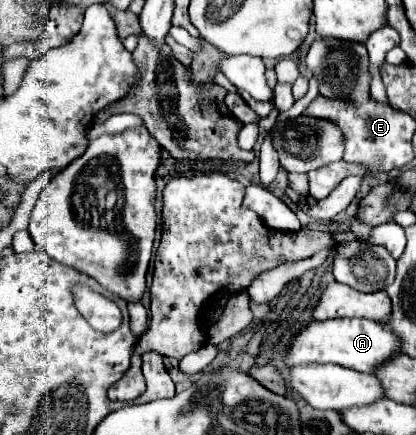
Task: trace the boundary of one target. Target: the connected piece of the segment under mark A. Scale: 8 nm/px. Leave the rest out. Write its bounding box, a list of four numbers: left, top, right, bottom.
[283,318,399,372]

